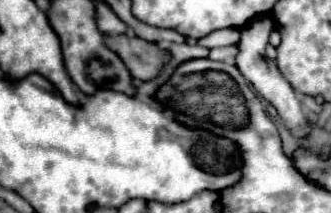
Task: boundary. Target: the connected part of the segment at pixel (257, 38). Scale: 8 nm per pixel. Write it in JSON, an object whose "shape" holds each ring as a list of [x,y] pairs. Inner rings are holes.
{"shape":[[[269,17],[255,19],[253,23],[249,23],[249,27],[245,27],[241,31],[241,41],[239,41],[241,43],[241,53],[237,53],[237,67],[241,69],[243,77],[247,81],[251,81],[255,91],[277,109],[277,113],[283,119],[289,133],[293,137],[297,137],[297,139],[303,139],[303,137],[309,137],[311,125],[309,125],[309,121],[307,121],[307,117],[305,117],[305,113],[301,109],[301,101],[299,101],[297,93],[293,91],[293,87],[287,83],[287,79],[279,73],[277,63],[265,57],[265,45],[269,43],[269,33],[271,31],[273,31],[273,21]]]}

